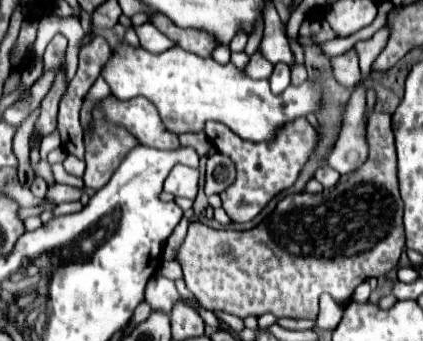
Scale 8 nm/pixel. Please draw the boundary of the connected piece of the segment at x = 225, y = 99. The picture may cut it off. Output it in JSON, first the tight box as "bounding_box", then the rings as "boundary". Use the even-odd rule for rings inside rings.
{"bounding_box":[101,43,325,143],"boundary":[[[121,43],[113,49],[113,57],[103,67],[101,75],[109,83],[111,93],[121,101],[137,95],[147,97],[159,109],[167,129],[177,135],[199,133],[205,121],[213,119],[227,125],[241,139],[253,143],[273,141],[285,123],[317,115],[317,111],[323,109],[325,99],[325,91],[319,81],[307,79],[301,85],[289,85],[283,93],[271,93],[269,79],[251,79],[233,63],[219,65],[209,57],[199,57],[181,47],[155,55],[143,47],[133,49]]]}

